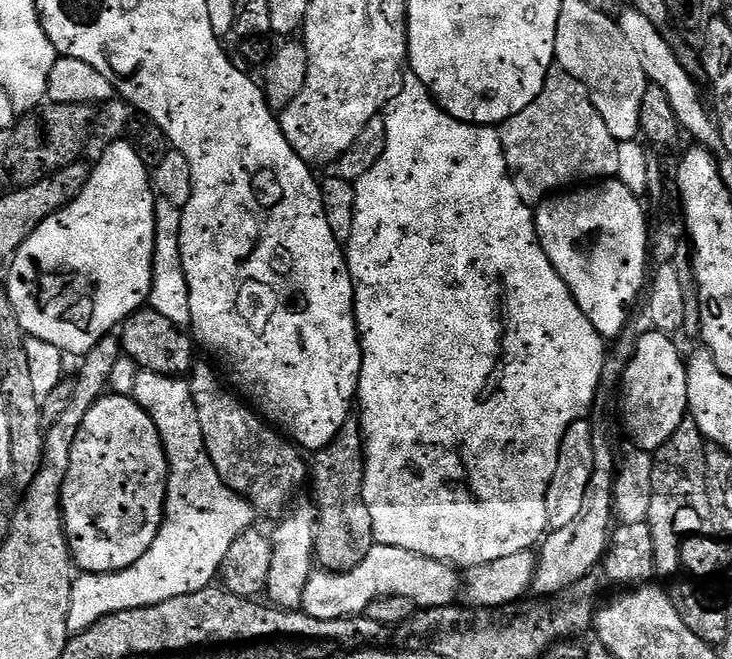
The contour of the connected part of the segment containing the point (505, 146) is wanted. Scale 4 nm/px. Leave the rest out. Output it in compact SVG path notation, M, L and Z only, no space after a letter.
M553 66L546 74L546 82L542 86L538 98L534 98L534 102L530 102L530 106L526 106L526 110L514 114L503 124L499 125L498 131L508 173L514 182L514 190L518 190L518 198L522 198L522 202L526 202L529 206L541 204L549 196L559 193L561 190L568 190L573 186L588 186L593 182L611 180L618 174L618 146L620 141L614 138L614 134L610 134L610 129L607 128L606 122L602 122L602 114L598 114L598 110L594 110L594 102L590 102L590 94L586 90L586 86L582 86L582 82L578 82L578 78L574 78L574 74L566 74L566 70L562 70L558 66Z

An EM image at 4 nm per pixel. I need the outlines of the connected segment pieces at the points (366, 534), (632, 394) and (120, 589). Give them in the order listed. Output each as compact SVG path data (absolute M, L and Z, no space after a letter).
M349 418L338 430L334 442L318 453L310 464L310 488L312 484L311 503L316 510L316 555L315 563L325 572L348 572L366 554L370 554L374 538L374 526L370 522L370 510L366 510L364 501L364 432L360 429L359 419Z
M655 330L641 331L636 338L636 349L631 358L628 359L626 367L622 372L622 389L624 393L620 396L620 416L624 419L624 428L628 431L628 436L633 440L635 447L641 452L655 454L678 430L678 426L689 415L688 406L688 365L685 357L680 357L680 352L676 349L676 344L671 335L667 332L657 332Z
M141 370L134 386L134 399L150 414L154 426L158 426L168 459L164 521L150 550L134 566L121 572L81 573L73 579L68 611L68 630L72 634L86 631L110 614L158 606L158 602L170 602L170 598L182 598L182 594L209 587L217 579L222 558L226 558L234 538L254 524L252 505L222 482L214 462L210 462L187 379Z

